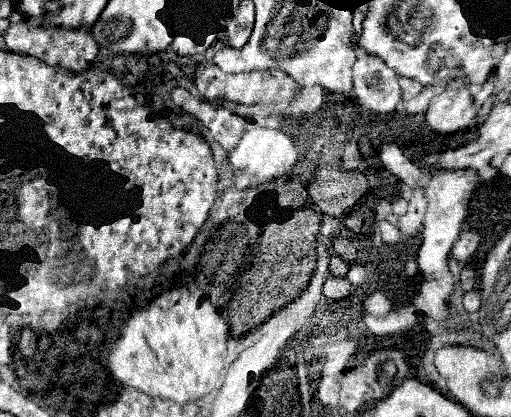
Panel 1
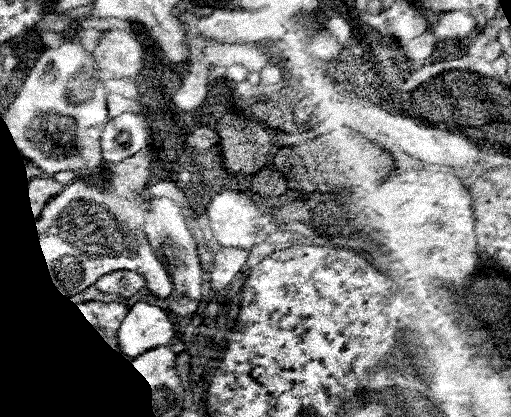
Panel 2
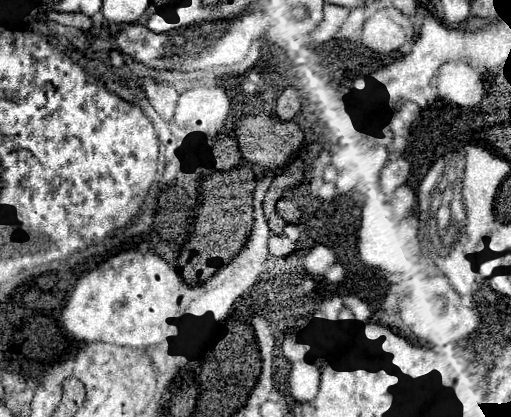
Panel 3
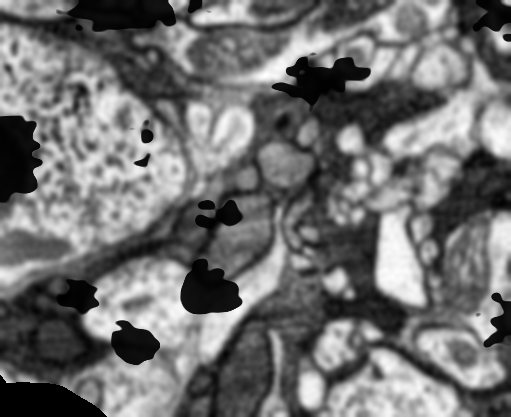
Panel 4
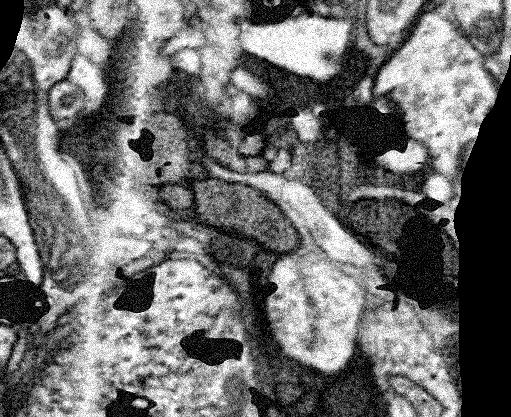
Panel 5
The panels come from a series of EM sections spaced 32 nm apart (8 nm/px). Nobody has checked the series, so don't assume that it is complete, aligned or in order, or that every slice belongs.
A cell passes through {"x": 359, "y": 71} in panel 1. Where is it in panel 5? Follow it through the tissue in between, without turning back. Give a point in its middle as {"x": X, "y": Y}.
{"x": 66, "y": 99}

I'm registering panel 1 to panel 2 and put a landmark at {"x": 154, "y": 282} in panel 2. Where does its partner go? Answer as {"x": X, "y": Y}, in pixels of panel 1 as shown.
{"x": 233, "y": 54}

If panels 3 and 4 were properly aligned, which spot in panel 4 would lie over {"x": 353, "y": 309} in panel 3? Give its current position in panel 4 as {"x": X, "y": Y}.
{"x": 365, "y": 329}

